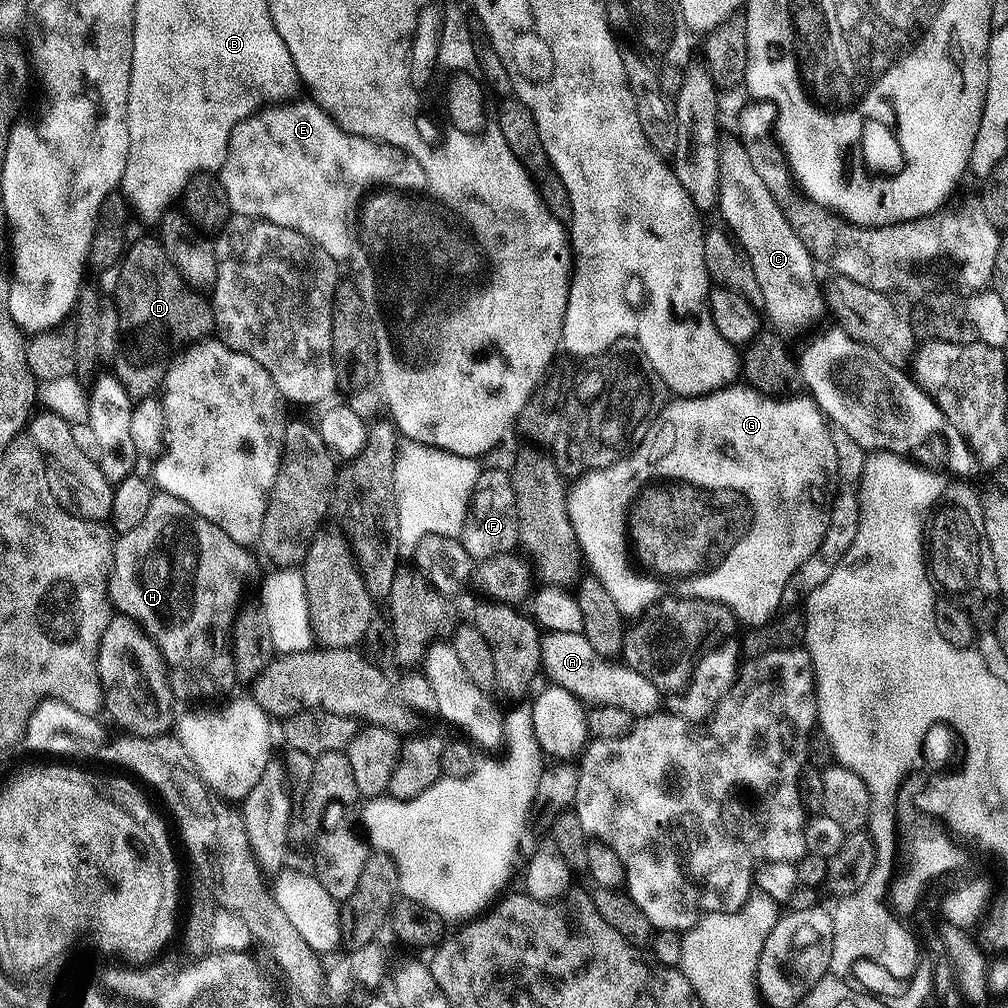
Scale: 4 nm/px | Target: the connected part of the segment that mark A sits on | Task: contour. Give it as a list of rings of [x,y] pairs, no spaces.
[[[581,632],[545,633],[540,642],[540,667],[553,685],[564,687],[585,705],[618,706],[618,710],[626,710],[633,718],[652,716],[661,711],[662,693],[656,689],[654,682],[650,682],[650,678],[642,678],[642,674],[626,662],[600,656]]]

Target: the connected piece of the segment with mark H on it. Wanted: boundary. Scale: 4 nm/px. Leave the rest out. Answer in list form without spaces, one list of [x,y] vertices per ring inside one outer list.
[[[157,491],[153,495],[150,507],[146,509],[146,514],[142,517],[142,522],[138,522],[138,526],[134,526],[134,530],[123,533],[113,543],[112,569],[108,571],[108,598],[112,602],[113,609],[119,615],[129,616],[135,624],[139,624],[144,629],[148,639],[155,642],[156,649],[160,652],[160,657],[164,660],[164,666],[168,670],[168,685],[171,686],[173,697],[177,701],[204,700],[200,702],[208,702],[211,701],[208,700],[211,696],[220,696],[223,692],[230,691],[232,687],[237,687],[238,681],[234,658],[232,657],[230,637],[232,635],[232,626],[236,623],[236,613],[241,607],[240,595],[244,592],[242,582],[252,572],[252,556],[248,552],[251,551],[245,545],[239,544],[234,538],[230,538],[230,534],[226,534],[224,530],[214,526],[214,522],[210,522],[194,510],[190,510],[190,506],[186,506],[186,502],[182,502],[162,491]]]

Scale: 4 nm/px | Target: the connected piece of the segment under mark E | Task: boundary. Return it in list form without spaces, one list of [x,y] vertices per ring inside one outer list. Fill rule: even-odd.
[[[289,99],[287,102],[271,103],[260,111],[248,116],[244,121],[238,122],[238,126],[234,126],[234,130],[230,134],[230,142],[228,143],[228,153],[224,159],[224,164],[220,167],[219,177],[222,186],[226,190],[226,198],[230,202],[233,213],[237,216],[252,216],[256,220],[265,220],[266,222],[274,222],[278,226],[286,226],[290,230],[294,230],[298,234],[302,234],[312,244],[317,244],[324,249],[326,254],[330,254],[330,258],[337,262],[343,262],[344,259],[353,255],[352,246],[352,230],[350,227],[350,217],[352,209],[356,206],[356,199],[372,187],[373,184],[388,182],[392,180],[394,170],[404,161],[404,153],[396,148],[392,148],[388,144],[382,144],[375,140],[367,140],[364,136],[355,136],[346,130],[342,130],[328,115],[321,110],[311,99],[304,100]]]

